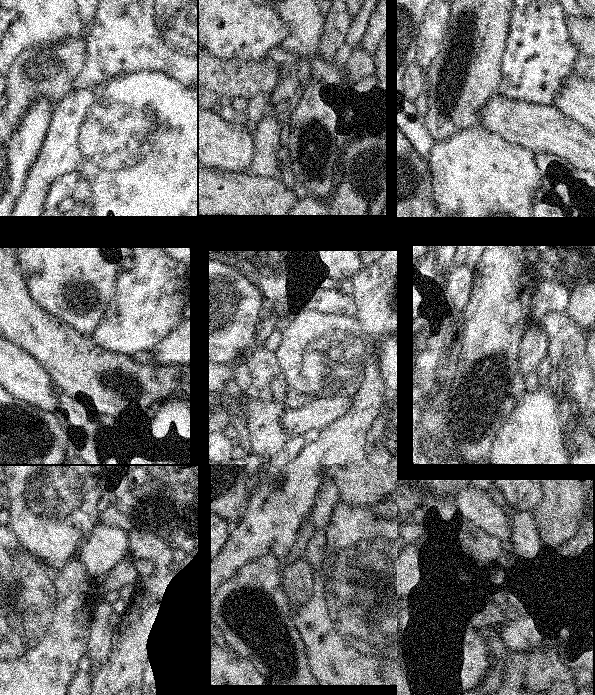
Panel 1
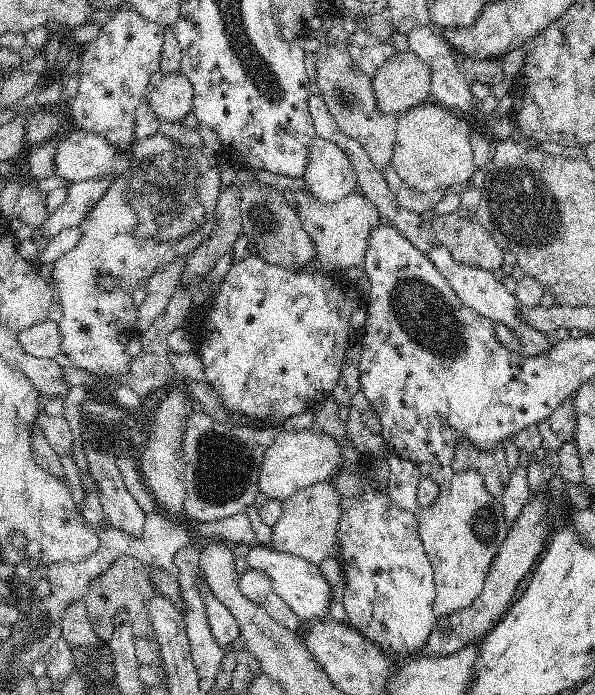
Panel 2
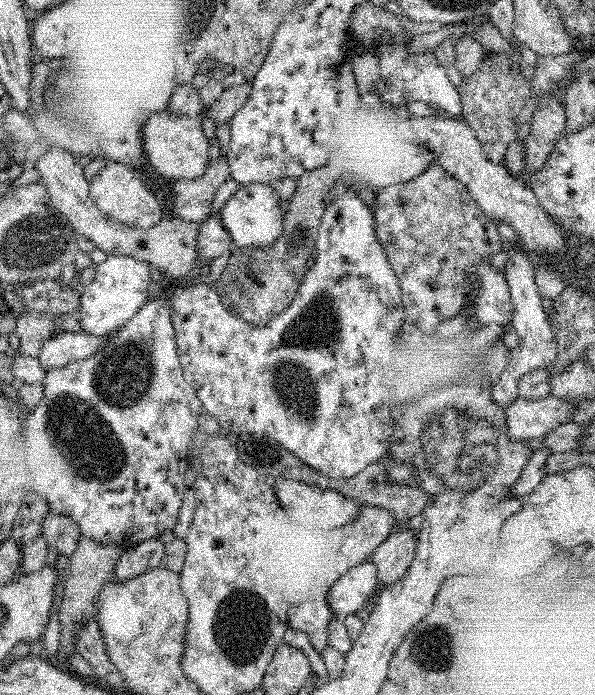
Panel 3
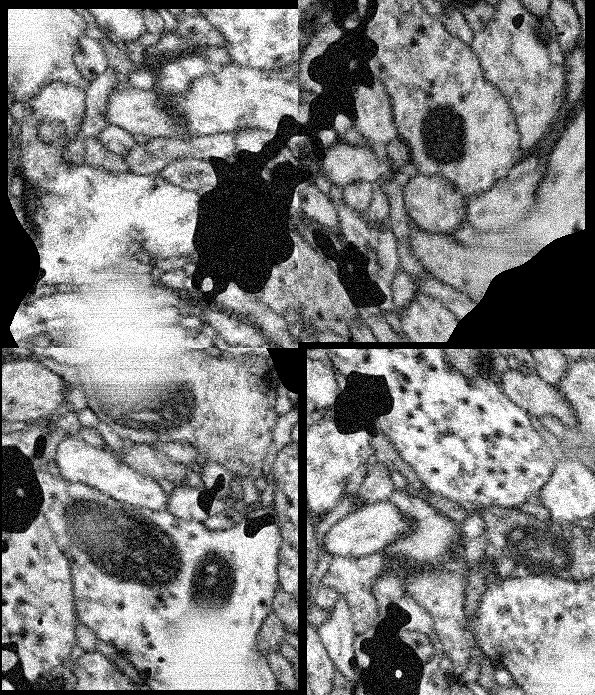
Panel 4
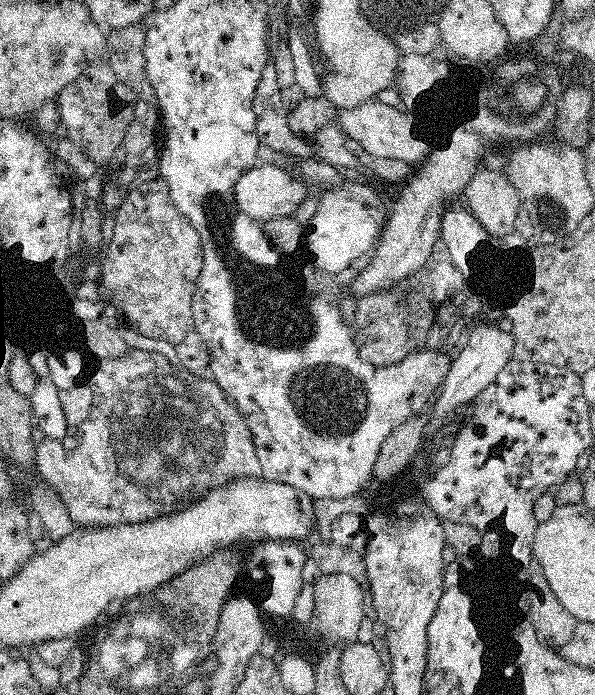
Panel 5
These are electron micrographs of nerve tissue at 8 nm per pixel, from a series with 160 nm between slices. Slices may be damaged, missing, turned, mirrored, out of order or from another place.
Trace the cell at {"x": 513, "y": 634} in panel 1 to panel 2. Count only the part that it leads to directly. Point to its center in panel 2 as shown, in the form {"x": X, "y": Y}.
{"x": 224, "y": 627}

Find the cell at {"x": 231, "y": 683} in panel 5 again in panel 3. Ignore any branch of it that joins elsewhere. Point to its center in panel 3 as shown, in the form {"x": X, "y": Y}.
{"x": 393, "y": 556}

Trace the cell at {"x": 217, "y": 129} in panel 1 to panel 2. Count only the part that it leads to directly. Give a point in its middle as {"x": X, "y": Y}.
{"x": 299, "y": 459}

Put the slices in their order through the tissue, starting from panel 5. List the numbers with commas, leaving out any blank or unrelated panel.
5, 3, 4, 2, 1

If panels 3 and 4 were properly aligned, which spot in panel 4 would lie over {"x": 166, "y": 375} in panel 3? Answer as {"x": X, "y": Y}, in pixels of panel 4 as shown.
{"x": 102, "y": 572}

